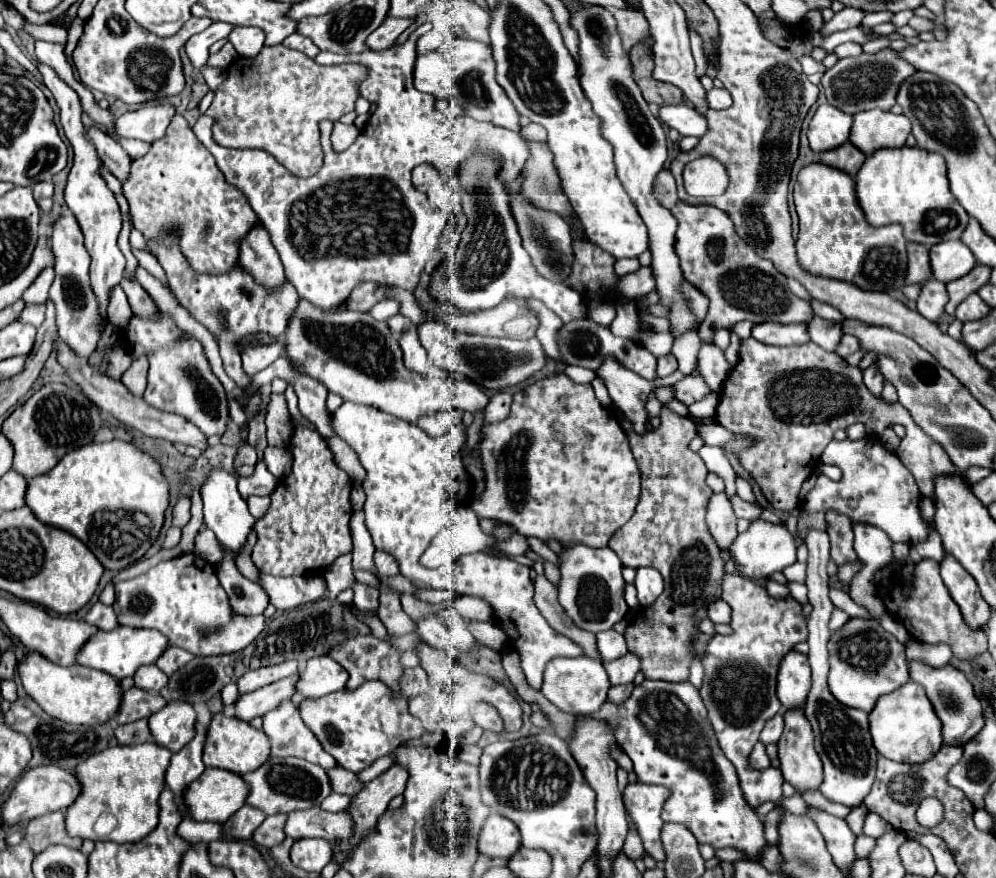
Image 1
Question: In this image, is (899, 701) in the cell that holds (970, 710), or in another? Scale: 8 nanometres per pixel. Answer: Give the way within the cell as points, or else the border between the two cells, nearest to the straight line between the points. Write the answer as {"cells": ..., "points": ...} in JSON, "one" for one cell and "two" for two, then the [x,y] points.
{"cells":"two","points":[[910,681],[922,686],[926,696],[930,699],[934,712],[938,715],[941,722],[943,744]]}

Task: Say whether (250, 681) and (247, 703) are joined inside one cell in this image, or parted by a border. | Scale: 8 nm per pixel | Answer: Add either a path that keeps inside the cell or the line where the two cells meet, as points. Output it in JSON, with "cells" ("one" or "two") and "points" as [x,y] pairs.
{"cells":"two","points":[[241,695],[297,674]]}

